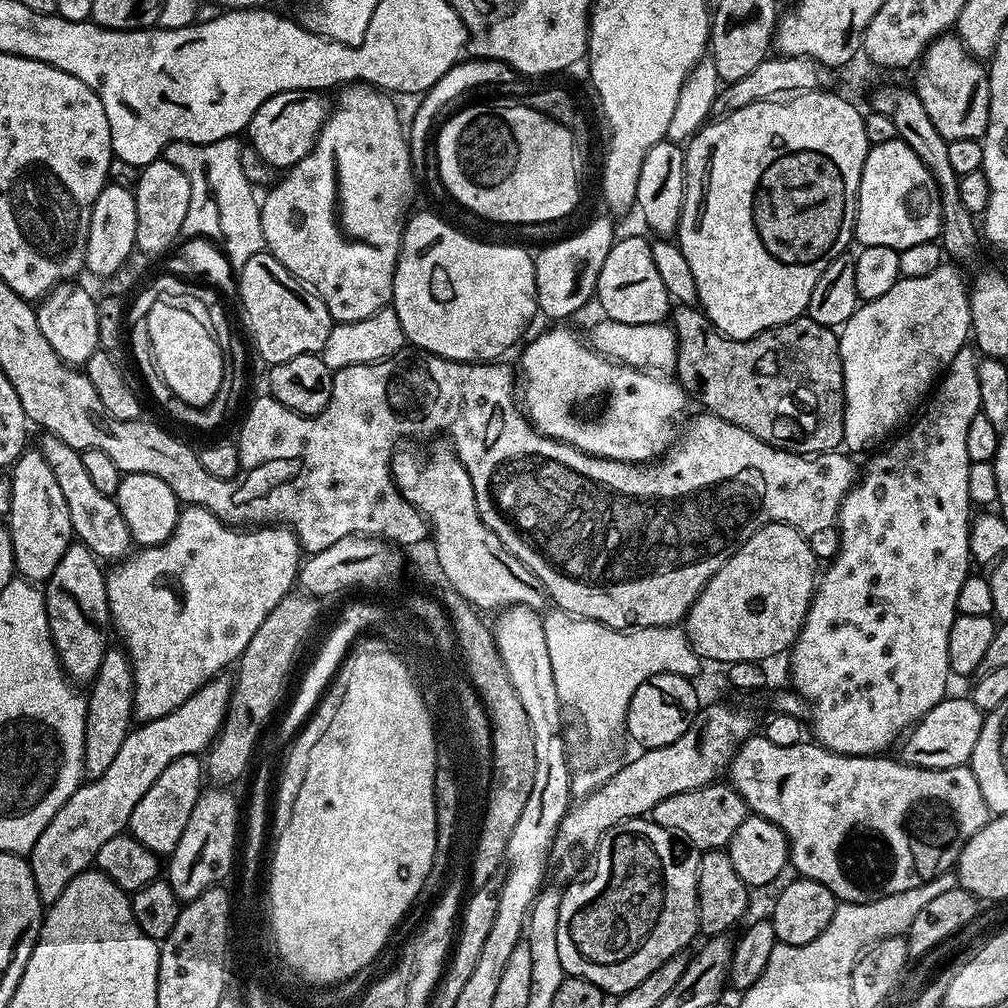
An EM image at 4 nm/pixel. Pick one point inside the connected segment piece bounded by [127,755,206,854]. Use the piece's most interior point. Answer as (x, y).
(158, 821)

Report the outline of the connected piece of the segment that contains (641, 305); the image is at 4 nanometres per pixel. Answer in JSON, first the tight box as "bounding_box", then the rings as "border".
{"bounding_box":[595,236,670,324],"border":[[[624,236],[613,243],[610,254],[606,254],[606,262],[602,262],[602,270],[598,274],[595,299],[600,300],[600,308],[604,311],[601,313],[610,320],[631,324],[659,324],[669,319],[670,297],[654,264],[652,245],[648,240],[644,241],[640,236]]]}

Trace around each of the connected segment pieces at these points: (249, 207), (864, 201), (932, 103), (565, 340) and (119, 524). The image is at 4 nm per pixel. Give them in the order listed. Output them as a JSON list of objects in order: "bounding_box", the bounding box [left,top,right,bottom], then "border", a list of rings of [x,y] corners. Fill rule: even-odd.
[{"bounding_box":[163,137,266,270],"border":[[[237,137],[208,144],[184,143],[179,140],[168,144],[163,155],[163,159],[182,170],[190,182],[191,207],[186,212],[181,235],[185,239],[208,239],[215,242],[236,270],[266,246],[260,204],[254,196],[253,185],[242,170],[241,147]]]},{"bounding_box":[854,139,940,250],"border":[[[902,139],[873,144],[868,149],[868,157],[860,179],[860,194],[856,201],[856,230],[854,240],[863,247],[884,246],[897,250],[918,246],[918,242],[936,240],[940,234],[940,192],[930,170],[914,154],[910,145]]]},{"bounding_box":[914,34,990,141],"border":[[[945,34],[930,45],[919,61],[920,73],[916,76],[914,90],[920,95],[934,130],[946,141],[958,138],[980,140],[988,129],[990,118],[990,90],[988,68],[964,48],[959,36]]]},{"bounding_box":[518,326,690,466],"border":[[[552,326],[549,332],[544,332],[541,336],[534,337],[525,346],[524,353],[520,356],[518,392],[522,397],[522,411],[532,421],[533,428],[542,433],[542,435],[549,436],[552,440],[561,440],[564,444],[569,444],[578,450],[582,450],[587,456],[600,456],[603,460],[620,460],[624,464],[640,466],[645,462],[652,462],[657,458],[663,457],[664,453],[673,447],[674,436],[672,440],[672,431],[675,430],[676,423],[683,418],[688,404],[690,405],[690,397],[687,390],[680,385],[679,380],[673,378],[671,375],[657,374],[655,371],[642,368],[631,368],[629,364],[618,364],[616,361],[608,359],[607,356],[600,355],[595,348],[586,343],[585,337],[583,340],[578,333],[571,332],[570,329],[564,327],[568,326]]]},{"bounding_box":[38,434,134,561],"border":[[[44,434],[41,437],[38,450],[42,458],[46,458],[46,466],[50,466],[54,479],[58,481],[58,486],[66,497],[75,539],[86,545],[92,555],[101,561],[123,561],[133,551],[134,541],[130,526],[126,526],[126,518],[122,518],[122,510],[118,510],[115,499],[94,487],[94,481],[90,479],[86,465],[82,463],[81,449],[66,446],[66,442],[62,442],[62,438],[57,436]]]}]

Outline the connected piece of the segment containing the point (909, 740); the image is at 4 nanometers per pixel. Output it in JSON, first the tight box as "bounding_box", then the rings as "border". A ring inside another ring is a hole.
{"bounding_box":[901,697,984,768],"border":[[[945,697],[938,706],[931,708],[903,741],[901,759],[920,768],[959,768],[971,761],[974,746],[984,725],[984,714],[969,698]]]}

